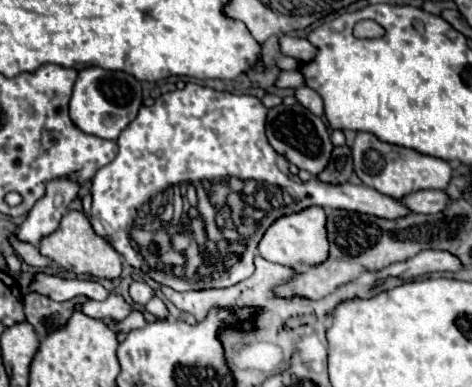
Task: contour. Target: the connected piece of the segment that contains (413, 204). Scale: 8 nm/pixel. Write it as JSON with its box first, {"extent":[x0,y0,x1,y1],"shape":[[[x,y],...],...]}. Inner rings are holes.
{"extent":[402,191,450,213],"shape":[[[418,191],[414,195],[406,195],[402,199],[408,209],[412,213],[442,213],[448,203],[450,203],[450,197],[446,191]]]}

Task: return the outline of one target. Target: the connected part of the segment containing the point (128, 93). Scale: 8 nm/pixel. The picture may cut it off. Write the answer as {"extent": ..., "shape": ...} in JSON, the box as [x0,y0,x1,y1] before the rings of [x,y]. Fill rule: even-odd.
{"extent":[70,67,142,139],"shape":[[[88,67],[78,71],[70,99],[70,119],[88,135],[100,139],[118,139],[118,135],[130,125],[142,105],[142,89],[138,79],[126,73],[108,71],[102,67]],[[106,119],[112,119],[112,125],[106,125]]]}

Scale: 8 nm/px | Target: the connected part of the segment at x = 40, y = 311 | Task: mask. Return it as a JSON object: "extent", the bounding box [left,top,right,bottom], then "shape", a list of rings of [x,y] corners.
{"extent":[24,293,74,339],"shape":[[[30,293],[24,297],[26,321],[34,327],[34,331],[38,333],[40,339],[44,339],[50,331],[62,327],[68,321],[68,317],[72,315],[72,311],[74,311],[72,301],[56,303],[38,293]]]}

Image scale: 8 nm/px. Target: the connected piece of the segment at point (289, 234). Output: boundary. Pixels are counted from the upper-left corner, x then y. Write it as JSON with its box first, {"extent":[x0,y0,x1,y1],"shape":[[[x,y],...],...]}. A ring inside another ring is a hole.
{"extent":[258,207,328,267],"shape":[[[306,207],[298,213],[278,217],[264,233],[258,243],[258,253],[272,263],[280,263],[286,267],[308,267],[314,263],[322,263],[326,259],[328,243],[326,243],[326,213],[322,207]]]}

